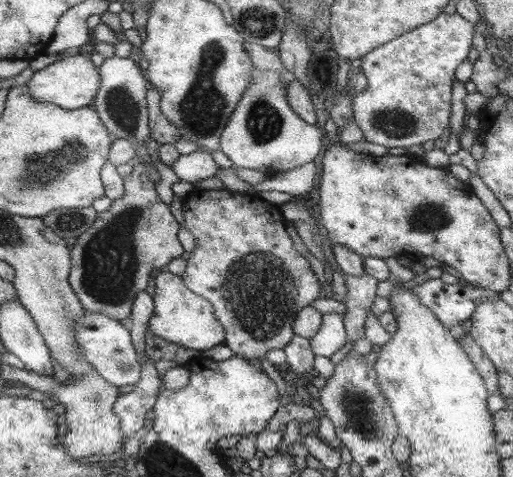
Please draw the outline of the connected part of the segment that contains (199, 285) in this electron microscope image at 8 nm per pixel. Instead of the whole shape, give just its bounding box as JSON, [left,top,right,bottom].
[181,188,321,361]

